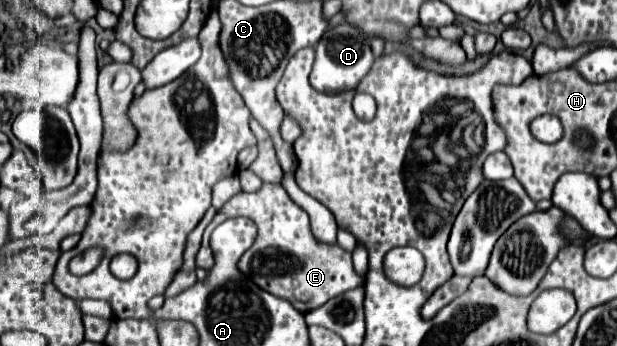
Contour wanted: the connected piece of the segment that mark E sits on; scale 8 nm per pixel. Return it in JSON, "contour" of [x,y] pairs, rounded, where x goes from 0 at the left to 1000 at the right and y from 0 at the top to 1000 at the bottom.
{"contour":[[[425,538],[418,555],[389,555],[376,578],[370,578],[331,665],[327,711],[318,734],[318,769],[331,780],[344,775],[340,676],[353,647],[379,624],[405,630],[418,653],[418,688],[412,711],[402,717],[402,734],[395,734],[386,757],[389,780],[421,832],[473,873],[483,902],[496,908],[561,838],[590,827],[590,798],[574,786],[571,734],[548,705],[515,699],[502,665],[499,618],[467,566],[457,538]]]}

